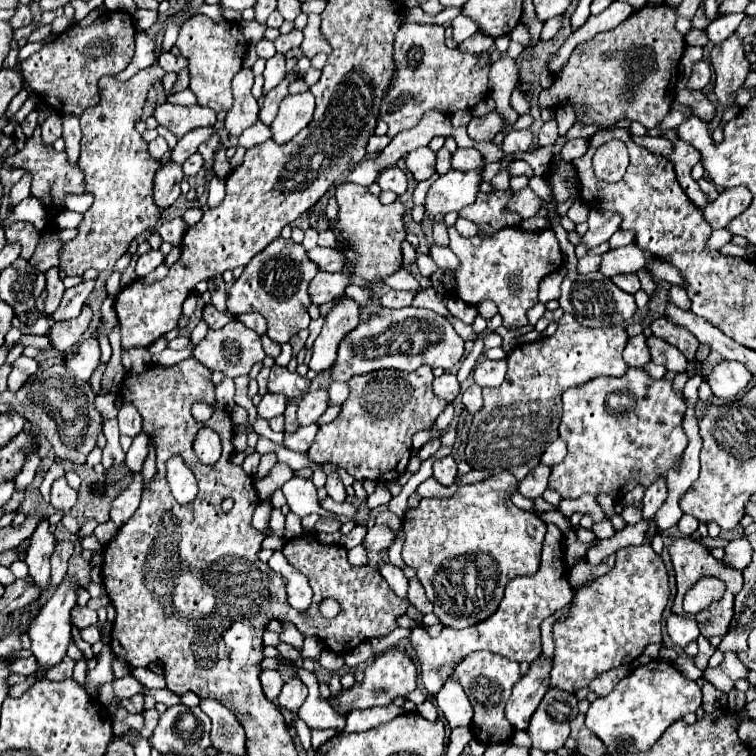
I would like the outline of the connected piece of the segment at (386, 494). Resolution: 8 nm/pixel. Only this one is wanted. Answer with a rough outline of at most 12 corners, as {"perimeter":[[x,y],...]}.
{"perimeter":[[378,483],[376,491],[368,495],[368,507],[376,509],[388,505],[392,499],[386,485]]}

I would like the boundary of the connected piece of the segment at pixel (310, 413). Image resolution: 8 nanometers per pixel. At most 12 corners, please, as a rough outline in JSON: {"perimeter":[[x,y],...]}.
{"perimeter":[[328,387],[298,401],[298,423],[310,425],[328,409]]}

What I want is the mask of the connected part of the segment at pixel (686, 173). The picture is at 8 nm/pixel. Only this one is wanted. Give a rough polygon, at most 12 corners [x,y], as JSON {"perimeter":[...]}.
{"perimeter":[[676,131],[662,137],[676,143],[668,155],[676,179],[690,201],[700,209],[706,195],[690,175],[698,163],[698,151],[682,141]]}

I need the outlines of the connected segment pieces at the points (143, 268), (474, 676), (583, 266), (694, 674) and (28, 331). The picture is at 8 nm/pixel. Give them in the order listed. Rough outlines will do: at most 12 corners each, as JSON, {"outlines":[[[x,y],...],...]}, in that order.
{"outlines":[[[148,251],[136,263],[136,275],[144,277],[164,263],[162,251]],[[490,651],[454,671],[472,707],[480,743],[514,735],[504,705],[520,665]],[[586,255],[578,261],[578,273],[598,271],[602,257]],[[679,656],[677,669],[690,680],[696,681],[703,672],[695,666],[693,658]],[[42,317],[32,325],[22,325],[22,335],[46,335],[50,317]]]}

